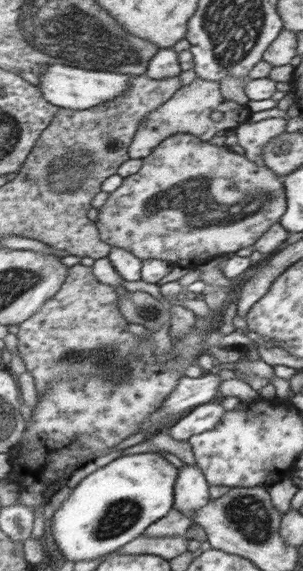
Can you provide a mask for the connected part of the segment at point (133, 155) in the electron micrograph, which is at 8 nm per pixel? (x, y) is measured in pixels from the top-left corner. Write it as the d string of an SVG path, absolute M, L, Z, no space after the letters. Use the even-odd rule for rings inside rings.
M194 78L189 85L180 87L163 104L160 104L152 113L145 117L145 126L137 131L137 138L132 138L133 146L129 146L130 159L142 159L148 156L161 141L177 133L194 134L202 141L208 141L219 130L236 128L237 124L245 124L249 118L249 110L245 105L227 101L218 90L218 82L211 82L203 78ZM213 114L221 114L213 118Z

